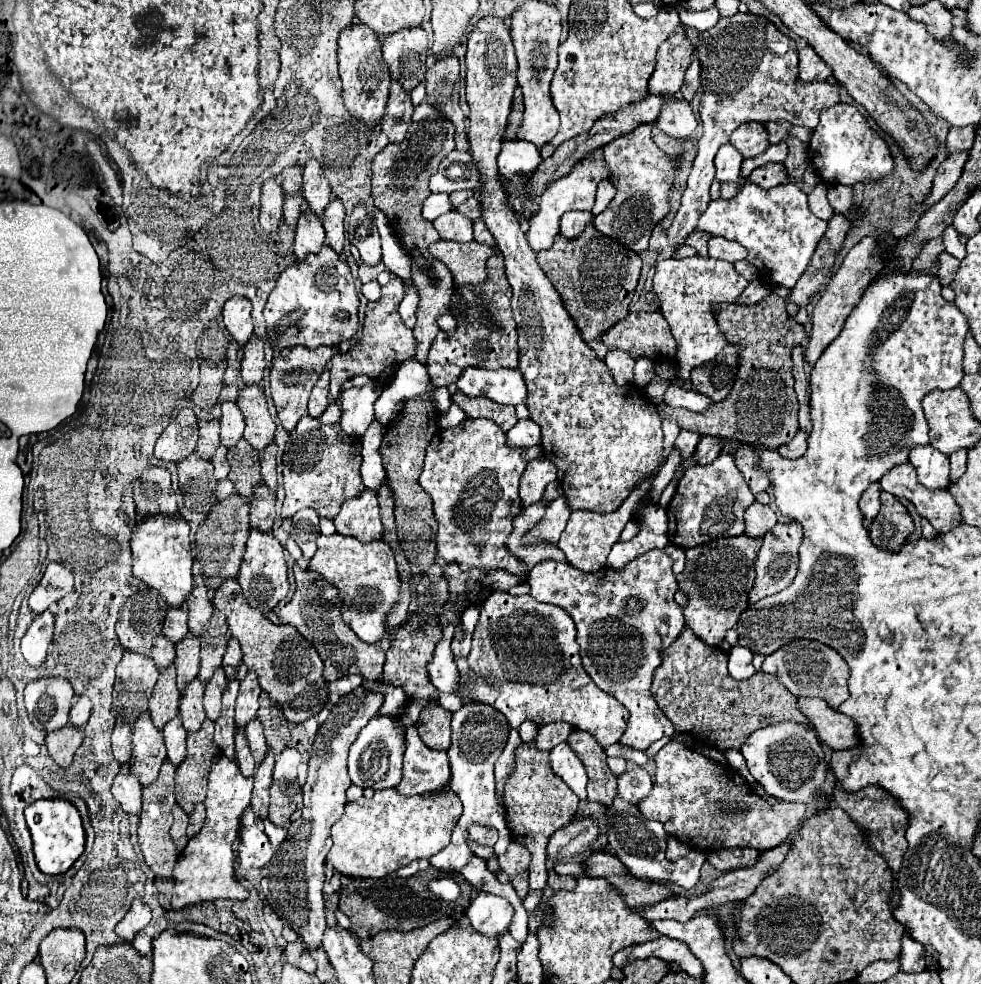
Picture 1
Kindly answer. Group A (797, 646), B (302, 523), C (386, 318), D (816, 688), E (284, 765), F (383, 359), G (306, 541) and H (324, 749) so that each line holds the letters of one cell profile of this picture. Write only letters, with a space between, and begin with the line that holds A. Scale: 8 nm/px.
A D
B G
C F
E
H

